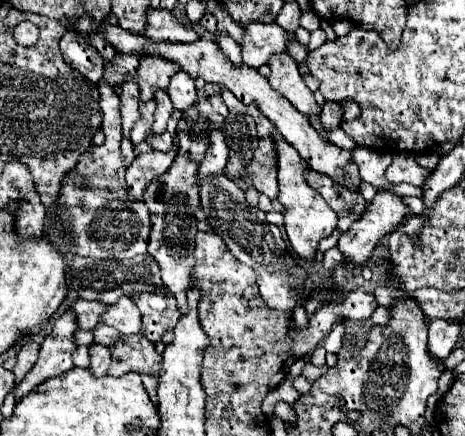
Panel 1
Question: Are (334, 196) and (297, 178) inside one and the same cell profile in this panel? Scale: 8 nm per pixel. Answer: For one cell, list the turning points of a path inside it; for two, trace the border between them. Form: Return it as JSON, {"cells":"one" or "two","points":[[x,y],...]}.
{"cells":"two","points":[[312,171],[308,175],[309,186],[312,186],[319,192],[325,199],[326,205],[329,205],[331,210],[338,216],[335,231],[329,236]]}

